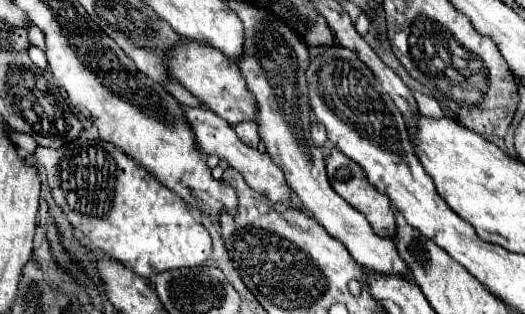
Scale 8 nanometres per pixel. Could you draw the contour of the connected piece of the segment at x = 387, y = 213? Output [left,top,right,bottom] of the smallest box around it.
[327,148,397,238]

